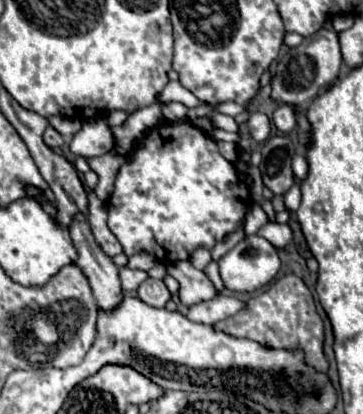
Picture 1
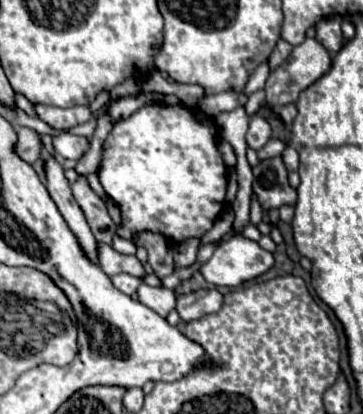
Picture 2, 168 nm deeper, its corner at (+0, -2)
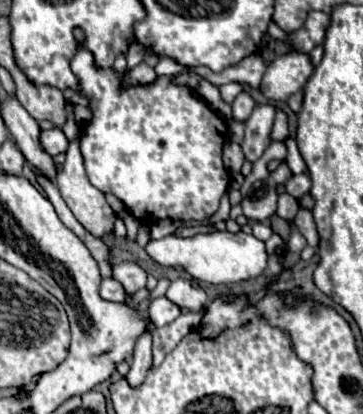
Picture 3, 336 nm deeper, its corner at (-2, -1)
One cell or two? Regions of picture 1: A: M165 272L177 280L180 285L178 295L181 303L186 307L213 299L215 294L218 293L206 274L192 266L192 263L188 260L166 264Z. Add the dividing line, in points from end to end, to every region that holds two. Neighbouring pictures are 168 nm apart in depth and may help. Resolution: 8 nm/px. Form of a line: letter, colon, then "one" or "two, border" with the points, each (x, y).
A: one

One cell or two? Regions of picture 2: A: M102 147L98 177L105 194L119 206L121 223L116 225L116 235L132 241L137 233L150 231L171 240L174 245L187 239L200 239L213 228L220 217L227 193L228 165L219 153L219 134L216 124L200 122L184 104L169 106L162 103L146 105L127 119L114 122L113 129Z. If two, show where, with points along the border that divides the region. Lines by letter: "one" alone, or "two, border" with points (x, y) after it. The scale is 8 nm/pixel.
A: one

